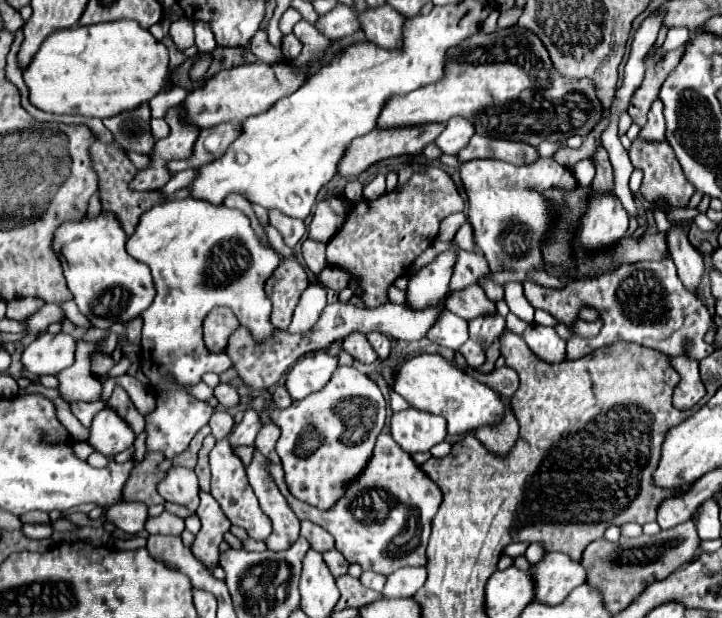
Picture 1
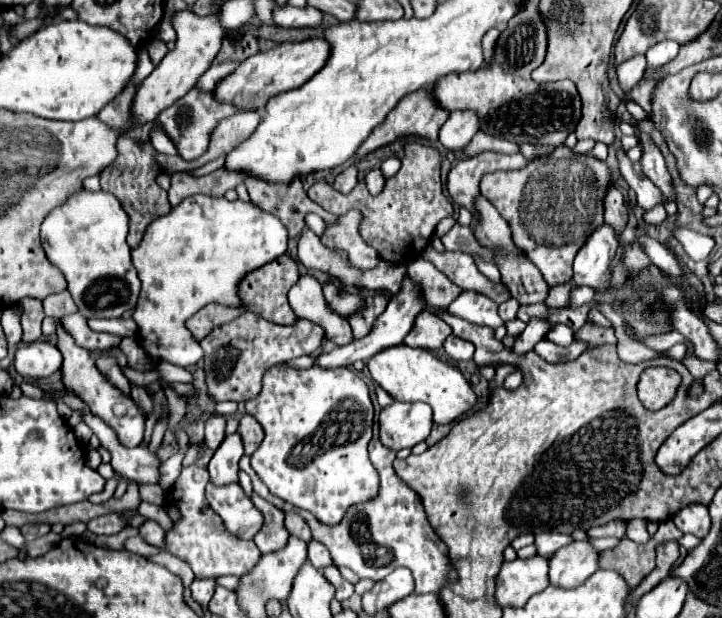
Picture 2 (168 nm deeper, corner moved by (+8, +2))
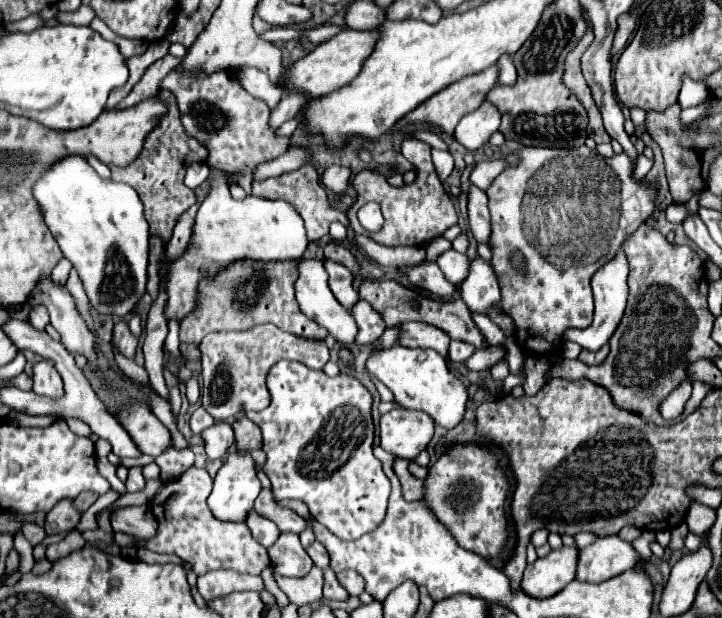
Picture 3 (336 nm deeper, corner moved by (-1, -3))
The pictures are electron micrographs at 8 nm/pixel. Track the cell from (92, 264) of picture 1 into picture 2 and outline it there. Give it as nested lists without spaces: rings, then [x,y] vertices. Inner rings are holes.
[[[80,191],[72,195],[64,205],[50,211],[42,223],[42,249],[50,263],[66,277],[68,291],[86,319],[114,319],[136,305],[140,279],[130,259],[126,233],[128,215],[118,199],[104,191]]]

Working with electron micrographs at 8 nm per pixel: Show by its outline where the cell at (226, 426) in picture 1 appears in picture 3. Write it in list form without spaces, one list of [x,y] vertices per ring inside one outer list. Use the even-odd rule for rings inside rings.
[[[215,422],[211,428],[201,432],[205,442],[205,452],[209,458],[223,458],[227,450],[233,446],[233,428],[229,422]]]

